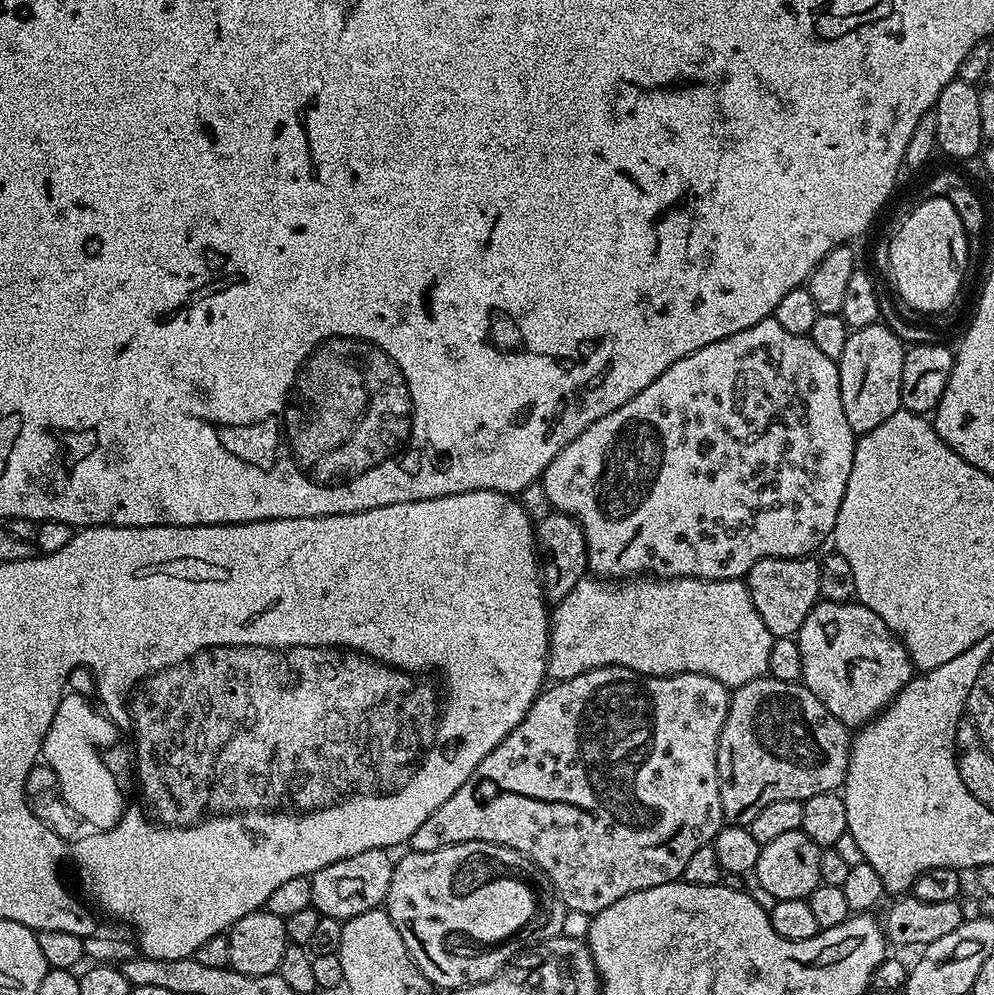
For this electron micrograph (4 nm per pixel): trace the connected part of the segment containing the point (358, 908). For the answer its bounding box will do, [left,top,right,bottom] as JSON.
[310,849,394,921]

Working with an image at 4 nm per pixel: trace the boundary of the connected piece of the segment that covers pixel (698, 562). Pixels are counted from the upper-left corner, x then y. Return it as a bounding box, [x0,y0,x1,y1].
[542,318,858,580]

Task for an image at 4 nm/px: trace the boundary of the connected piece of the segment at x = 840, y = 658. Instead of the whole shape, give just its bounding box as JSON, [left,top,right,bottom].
[798,598,914,722]

